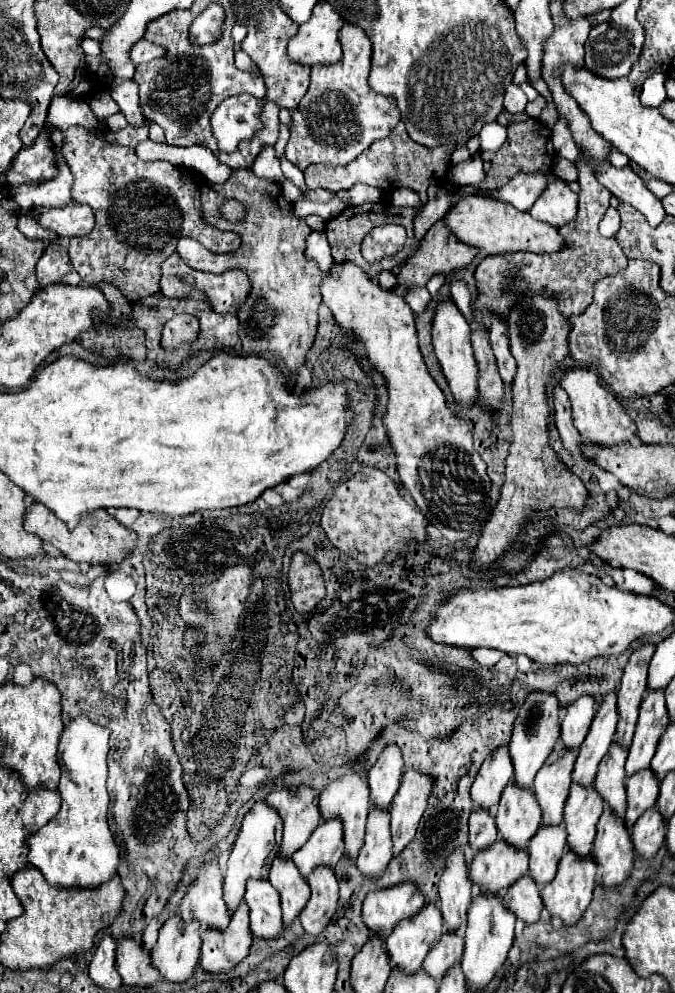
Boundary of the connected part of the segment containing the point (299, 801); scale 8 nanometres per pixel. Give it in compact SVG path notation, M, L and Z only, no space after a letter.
M309 787L281 789L267 795L267 805L271 805L283 821L281 857L291 857L321 823L321 813L315 799L317 793Z

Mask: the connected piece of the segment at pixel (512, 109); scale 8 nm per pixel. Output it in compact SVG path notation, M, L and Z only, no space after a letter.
M515 87L515 88L518 88L518 92L517 89L515 89L516 90L516 92L514 93L515 96L512 97L512 93L511 93L511 97L504 98L504 102L503 102L504 109L513 115L516 113L524 112L526 105L528 103L528 99L526 95L524 96L522 90L519 87Z

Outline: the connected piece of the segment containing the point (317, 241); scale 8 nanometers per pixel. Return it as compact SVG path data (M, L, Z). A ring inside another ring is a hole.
M315 231L315 233L311 233L311 235L307 237L305 257L307 257L309 261L317 263L323 273L331 273L331 269L335 267L335 261L333 261L333 257L331 257L331 247L329 247L329 243L327 243L325 233Z

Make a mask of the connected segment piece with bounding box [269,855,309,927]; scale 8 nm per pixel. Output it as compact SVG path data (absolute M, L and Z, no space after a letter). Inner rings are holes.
M279 855L275 857L269 873L271 885L279 891L281 895L281 907L283 907L283 923L289 927L299 913L303 911L303 905L307 905L309 897L309 885L297 871L291 859L281 859Z

